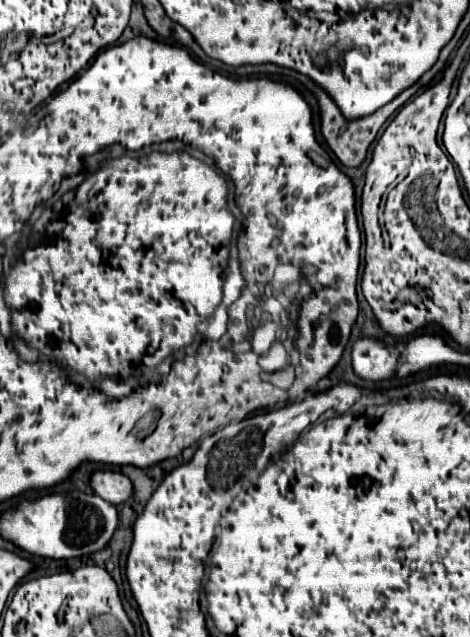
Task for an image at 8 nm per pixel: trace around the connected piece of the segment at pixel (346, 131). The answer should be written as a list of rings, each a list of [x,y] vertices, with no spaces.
[[[310,80],[310,92],[318,98],[320,116],[322,116],[322,134],[324,134],[328,146],[332,148],[332,152],[338,156],[338,160],[340,160],[344,166],[350,166],[350,168],[358,166],[358,164],[364,160],[364,156],[366,156],[366,152],[368,152],[368,146],[374,142],[380,126],[386,122],[386,114],[378,114],[378,110],[376,110],[376,112],[370,114],[370,116],[356,118],[356,120],[346,120],[346,118],[342,116],[342,112],[338,110],[336,102],[334,102],[314,80]]]

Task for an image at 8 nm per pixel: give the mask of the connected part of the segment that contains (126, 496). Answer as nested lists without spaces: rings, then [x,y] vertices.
[[[96,472],[90,480],[92,490],[112,504],[124,504],[134,496],[132,482],[120,472]]]

